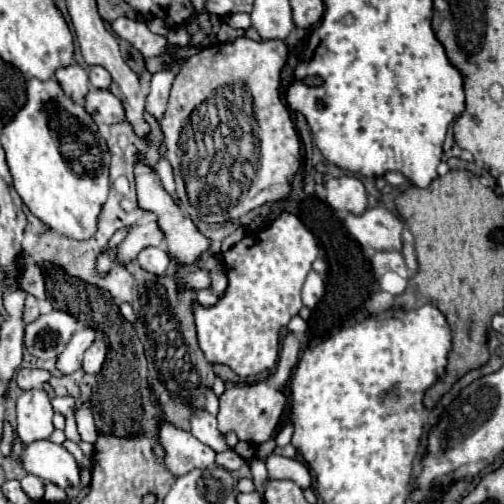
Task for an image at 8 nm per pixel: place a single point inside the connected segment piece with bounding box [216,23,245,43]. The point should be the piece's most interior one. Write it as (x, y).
(226, 33)

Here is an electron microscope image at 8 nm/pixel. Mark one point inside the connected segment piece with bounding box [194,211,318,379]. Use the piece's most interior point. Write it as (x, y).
(266, 271)

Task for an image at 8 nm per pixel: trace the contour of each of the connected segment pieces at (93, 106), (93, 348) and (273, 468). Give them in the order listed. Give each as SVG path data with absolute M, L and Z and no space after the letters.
M90 89L84 97L84 109L92 115L98 125L112 125L124 119L122 103L108 89Z
M94 339L94 343L84 353L82 369L86 373L98 373L102 369L104 357L106 357L106 345L104 345L104 341L102 339Z
M272 453L266 459L266 467L268 467L268 475L272 479L290 479L290 481L298 483L302 489L310 489L312 487L310 469L298 459L286 459L282 455Z

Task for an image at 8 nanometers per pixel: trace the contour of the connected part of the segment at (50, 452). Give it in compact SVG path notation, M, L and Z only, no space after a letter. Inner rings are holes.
M48 439L24 445L20 463L26 473L32 473L42 481L50 481L62 489L78 485L80 481L80 465L76 459L62 445Z

